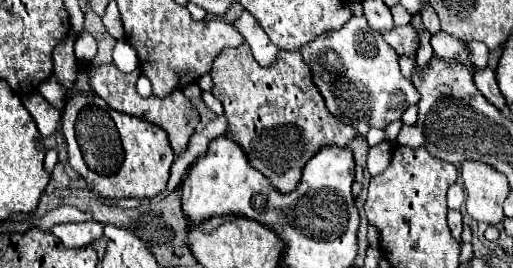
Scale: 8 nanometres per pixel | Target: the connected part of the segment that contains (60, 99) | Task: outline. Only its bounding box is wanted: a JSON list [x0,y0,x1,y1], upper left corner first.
[38,76,64,110]

